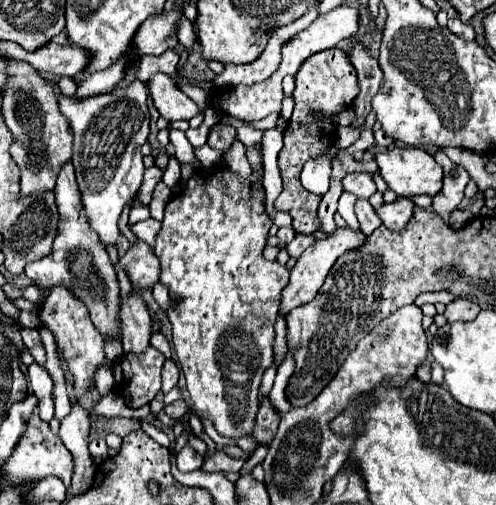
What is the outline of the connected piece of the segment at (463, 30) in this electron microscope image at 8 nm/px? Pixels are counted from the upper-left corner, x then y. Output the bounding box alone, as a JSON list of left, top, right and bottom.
[448,17,474,41]

